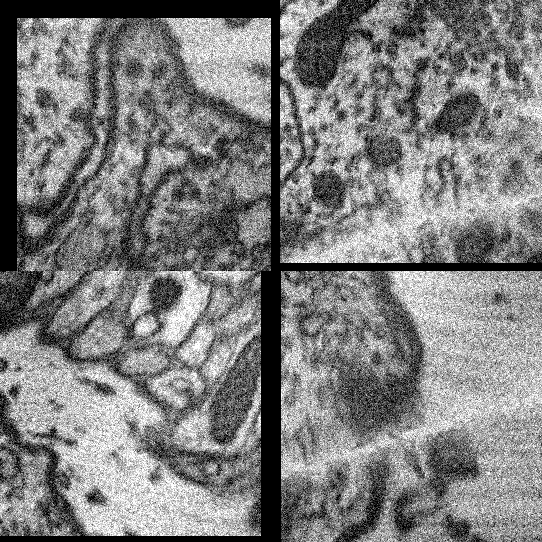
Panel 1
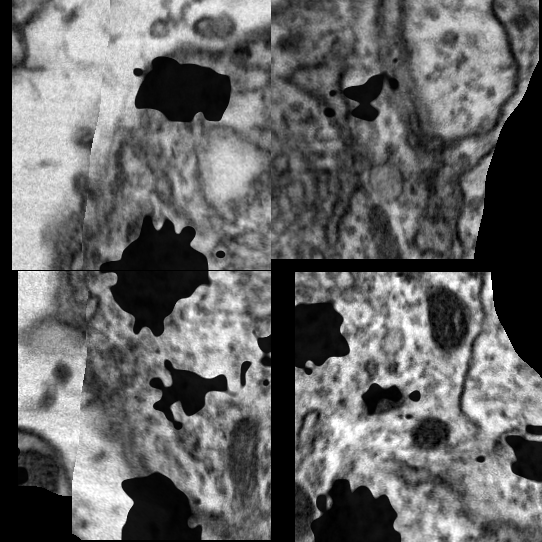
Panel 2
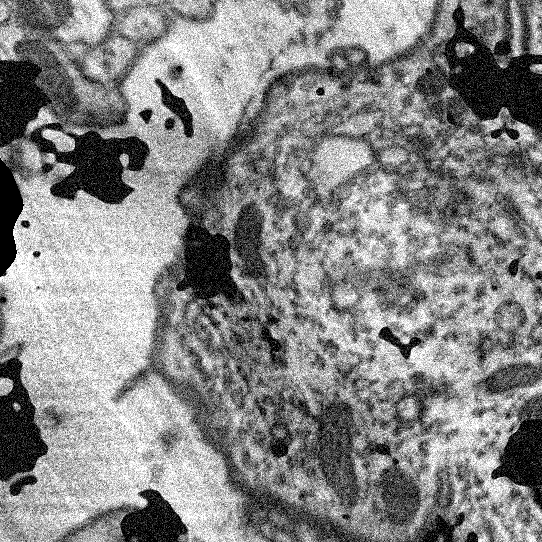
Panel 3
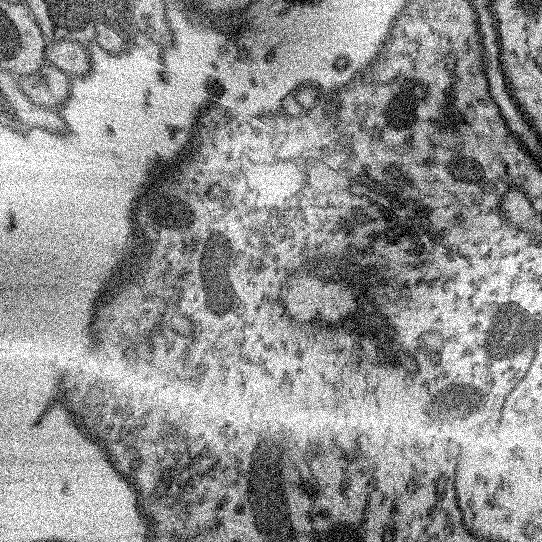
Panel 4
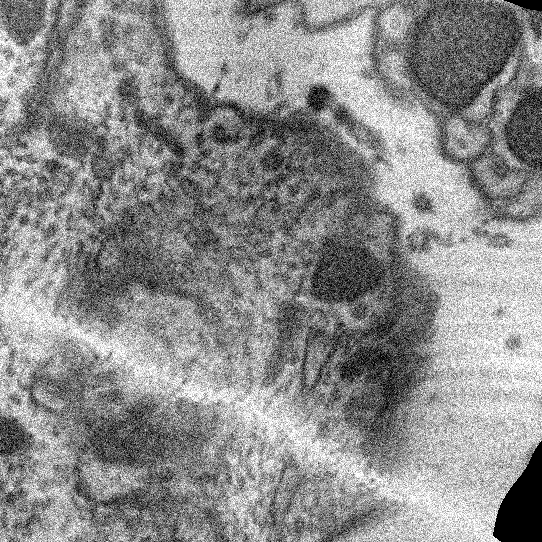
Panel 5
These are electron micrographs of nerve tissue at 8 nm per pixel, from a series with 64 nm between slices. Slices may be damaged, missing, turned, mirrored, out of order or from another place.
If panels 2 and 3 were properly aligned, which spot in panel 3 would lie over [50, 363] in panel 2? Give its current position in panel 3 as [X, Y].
[154, 428]

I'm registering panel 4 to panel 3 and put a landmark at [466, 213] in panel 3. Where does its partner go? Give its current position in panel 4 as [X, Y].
[413, 245]

